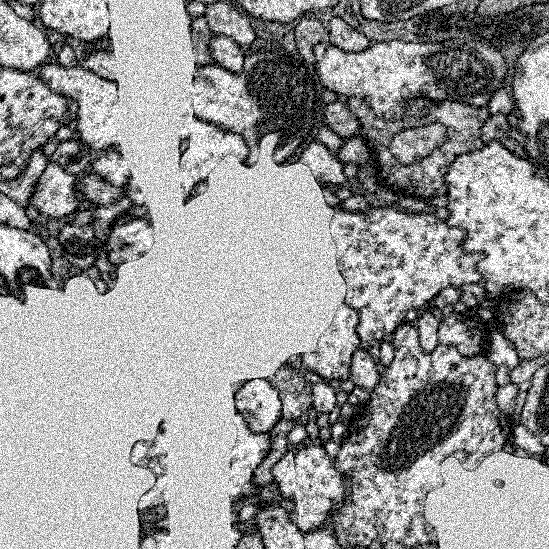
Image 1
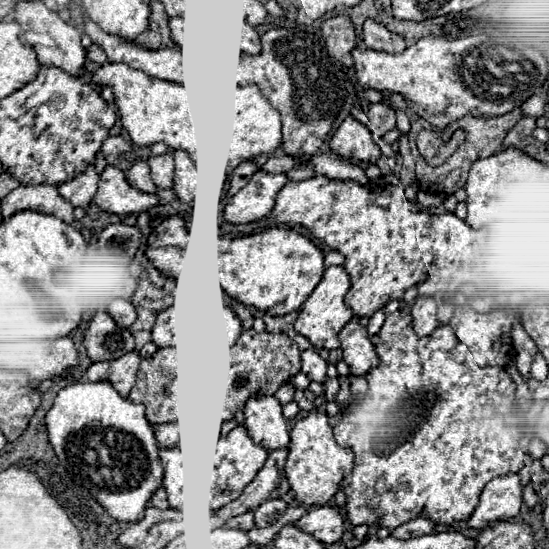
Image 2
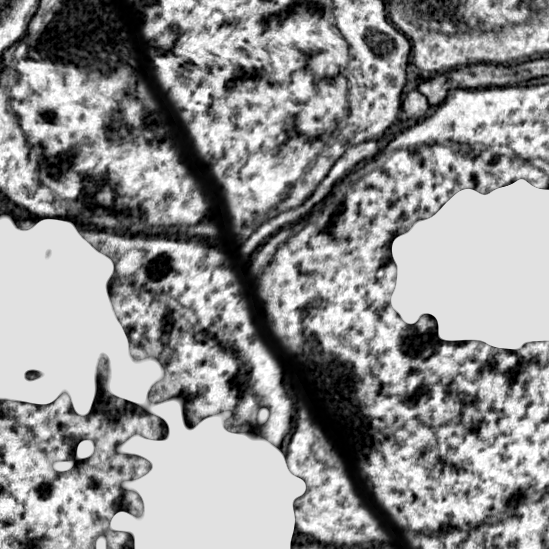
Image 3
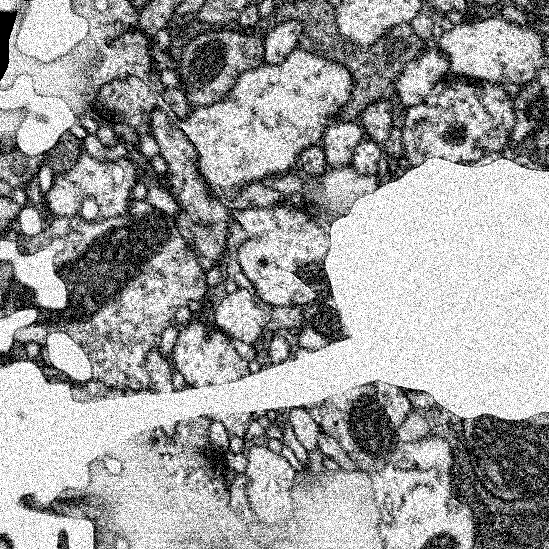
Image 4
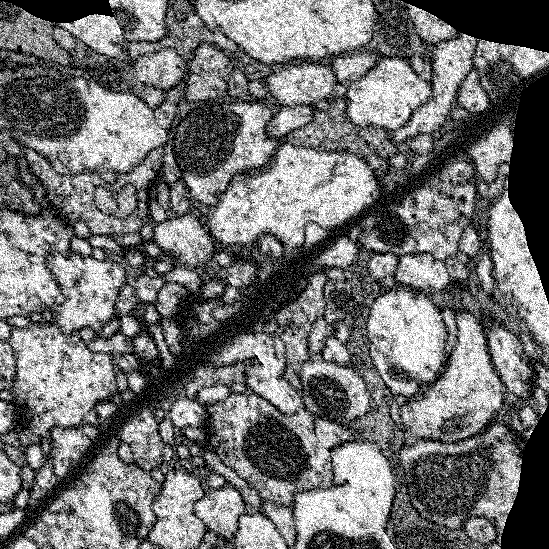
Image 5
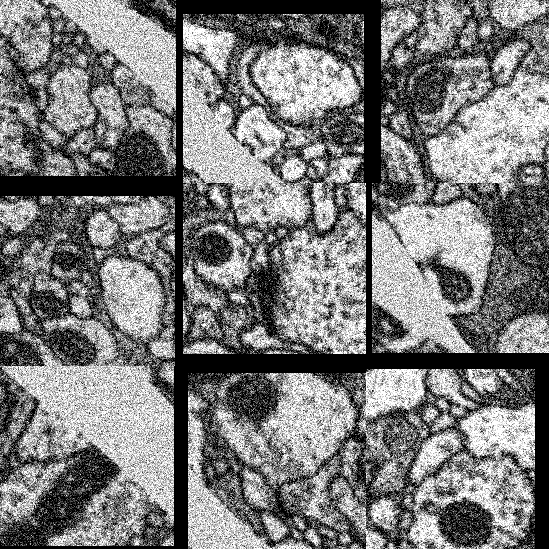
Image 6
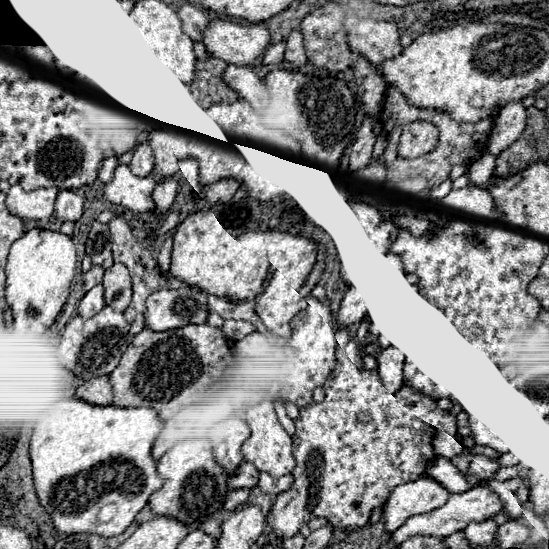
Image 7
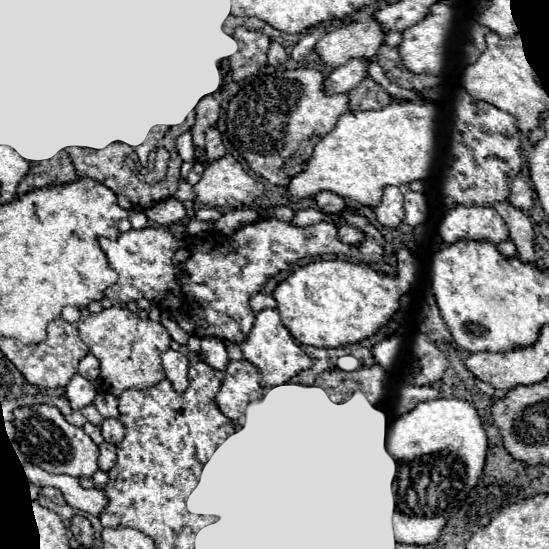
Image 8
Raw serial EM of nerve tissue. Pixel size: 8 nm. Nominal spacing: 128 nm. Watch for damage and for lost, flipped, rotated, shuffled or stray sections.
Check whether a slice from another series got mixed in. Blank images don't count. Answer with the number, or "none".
3

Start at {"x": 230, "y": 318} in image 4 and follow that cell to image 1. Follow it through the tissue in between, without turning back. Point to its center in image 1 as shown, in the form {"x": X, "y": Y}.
{"x": 328, "y": 349}

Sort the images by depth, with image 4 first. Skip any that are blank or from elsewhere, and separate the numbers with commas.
4, 6, 7, 5, 8, 2, 1

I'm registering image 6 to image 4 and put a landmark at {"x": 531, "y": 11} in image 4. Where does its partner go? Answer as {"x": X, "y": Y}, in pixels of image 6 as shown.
{"x": 527, "y": 401}

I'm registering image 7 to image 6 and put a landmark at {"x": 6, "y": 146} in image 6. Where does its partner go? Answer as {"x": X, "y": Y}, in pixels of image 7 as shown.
{"x": 335, "y": 490}

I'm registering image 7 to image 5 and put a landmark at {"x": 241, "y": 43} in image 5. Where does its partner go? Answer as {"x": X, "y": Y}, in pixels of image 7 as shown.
{"x": 290, "y": 1}

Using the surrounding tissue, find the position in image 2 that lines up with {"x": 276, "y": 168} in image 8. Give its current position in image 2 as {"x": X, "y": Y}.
{"x": 319, "y": 132}

